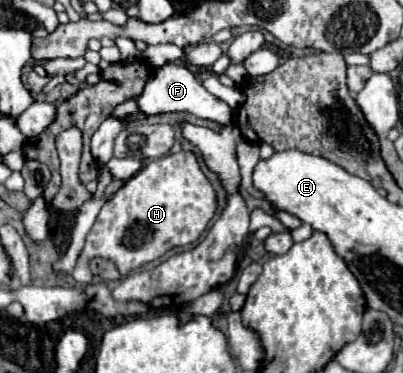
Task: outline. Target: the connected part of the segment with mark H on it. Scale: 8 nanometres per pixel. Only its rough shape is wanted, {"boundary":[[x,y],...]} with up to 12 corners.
{"boundary":[[193,151],[107,199],[81,259],[119,273],[195,243],[217,193]]}

